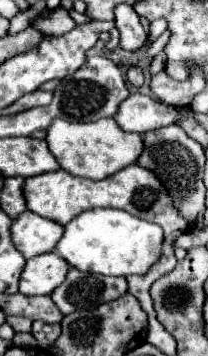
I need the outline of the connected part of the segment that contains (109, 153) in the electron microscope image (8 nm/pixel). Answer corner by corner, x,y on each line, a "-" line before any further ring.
54,119
46,129
46,143
60,167
70,175
84,179
104,179
112,173
136,163
142,153
142,137
138,133
122,131
114,119
102,119
94,123
70,123

